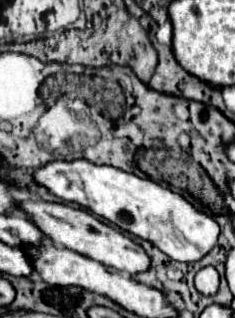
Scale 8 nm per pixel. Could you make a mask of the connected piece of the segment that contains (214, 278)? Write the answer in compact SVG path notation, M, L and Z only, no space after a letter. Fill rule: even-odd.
M207 265L199 269L199 273L195 275L195 289L203 295L213 295L219 289L219 273L215 271L215 267Z

